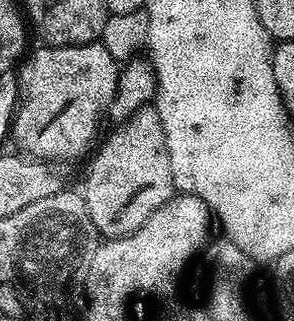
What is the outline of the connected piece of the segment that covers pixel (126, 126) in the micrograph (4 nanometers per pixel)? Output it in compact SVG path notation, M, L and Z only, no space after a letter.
M143 104L138 111L123 117L117 124L120 125L105 138L104 145L95 149L96 157L88 164L88 177L84 180L84 188L82 187L90 222L94 222L97 233L104 238L125 236L133 232L138 226L142 226L142 222L146 222L146 218L150 218L150 214L154 214L154 210L158 210L174 195L170 154L158 110L152 104Z

